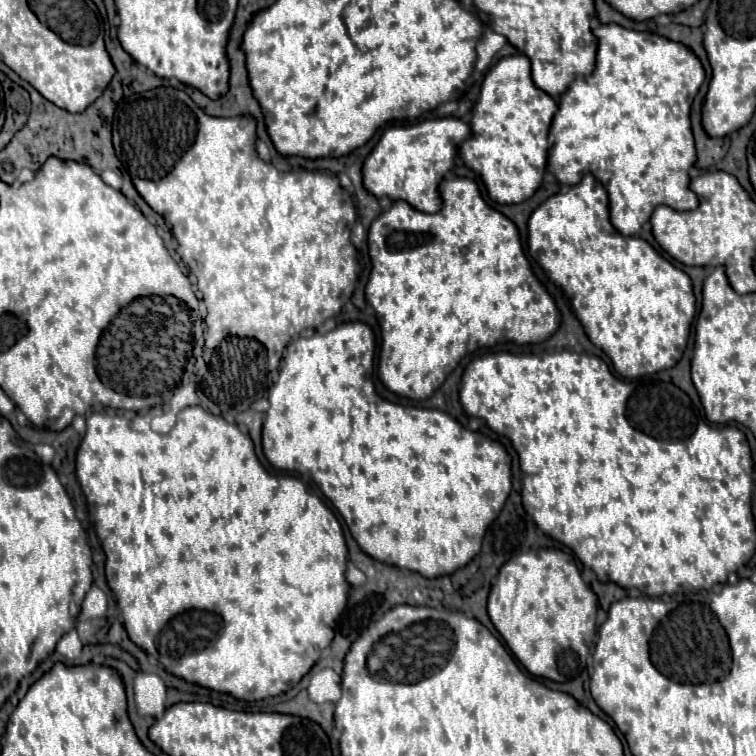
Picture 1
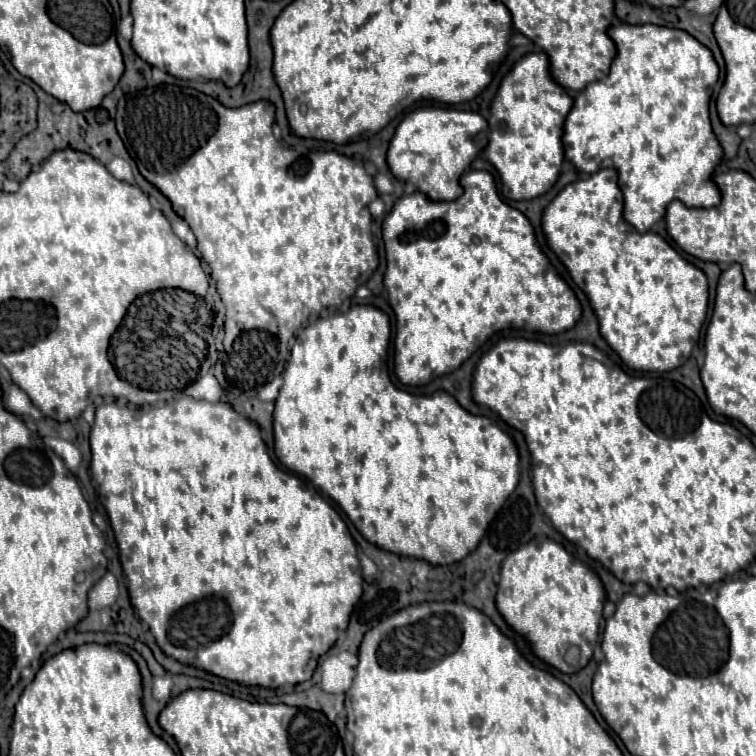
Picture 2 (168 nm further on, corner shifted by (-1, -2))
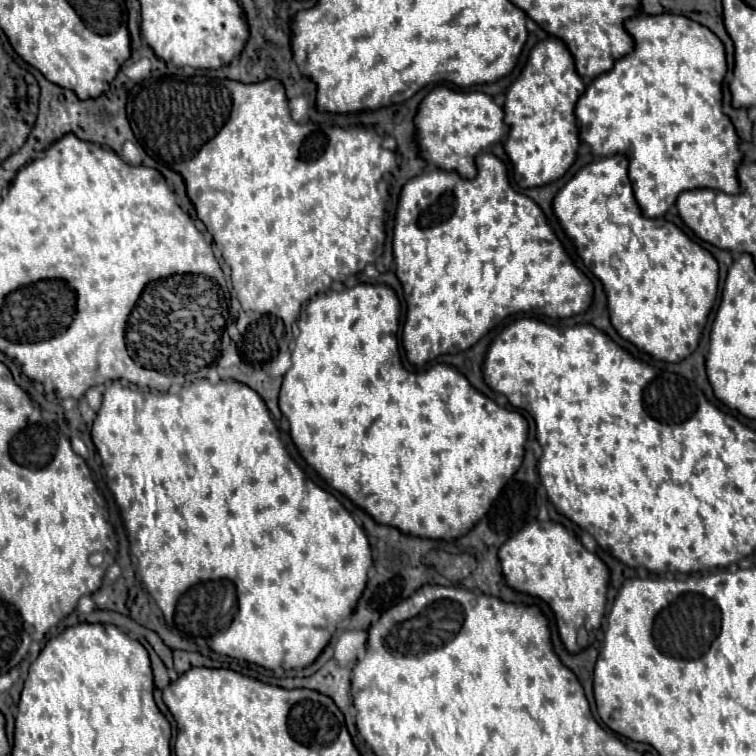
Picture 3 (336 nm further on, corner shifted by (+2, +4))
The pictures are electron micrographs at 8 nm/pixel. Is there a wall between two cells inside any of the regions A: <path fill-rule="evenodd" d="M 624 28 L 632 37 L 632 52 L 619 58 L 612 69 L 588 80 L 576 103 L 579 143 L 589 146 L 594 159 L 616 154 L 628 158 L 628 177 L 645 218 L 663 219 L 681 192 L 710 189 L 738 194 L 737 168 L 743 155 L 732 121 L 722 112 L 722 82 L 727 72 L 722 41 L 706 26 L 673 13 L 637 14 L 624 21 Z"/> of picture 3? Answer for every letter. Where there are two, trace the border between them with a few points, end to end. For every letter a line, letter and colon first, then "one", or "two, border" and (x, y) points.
A: one

